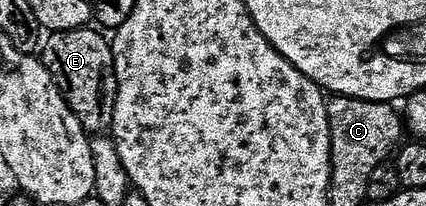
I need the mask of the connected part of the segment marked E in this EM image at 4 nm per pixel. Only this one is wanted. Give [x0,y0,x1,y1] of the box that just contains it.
[42,27,113,133]

